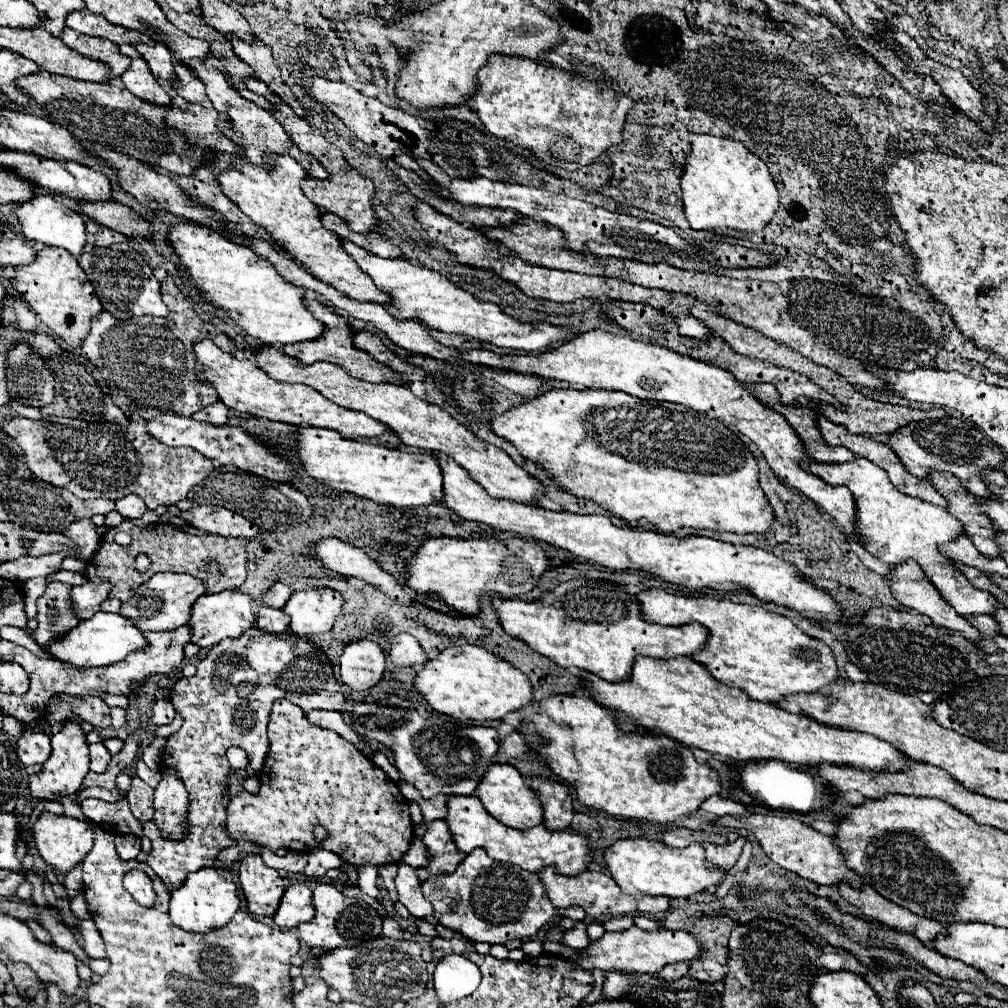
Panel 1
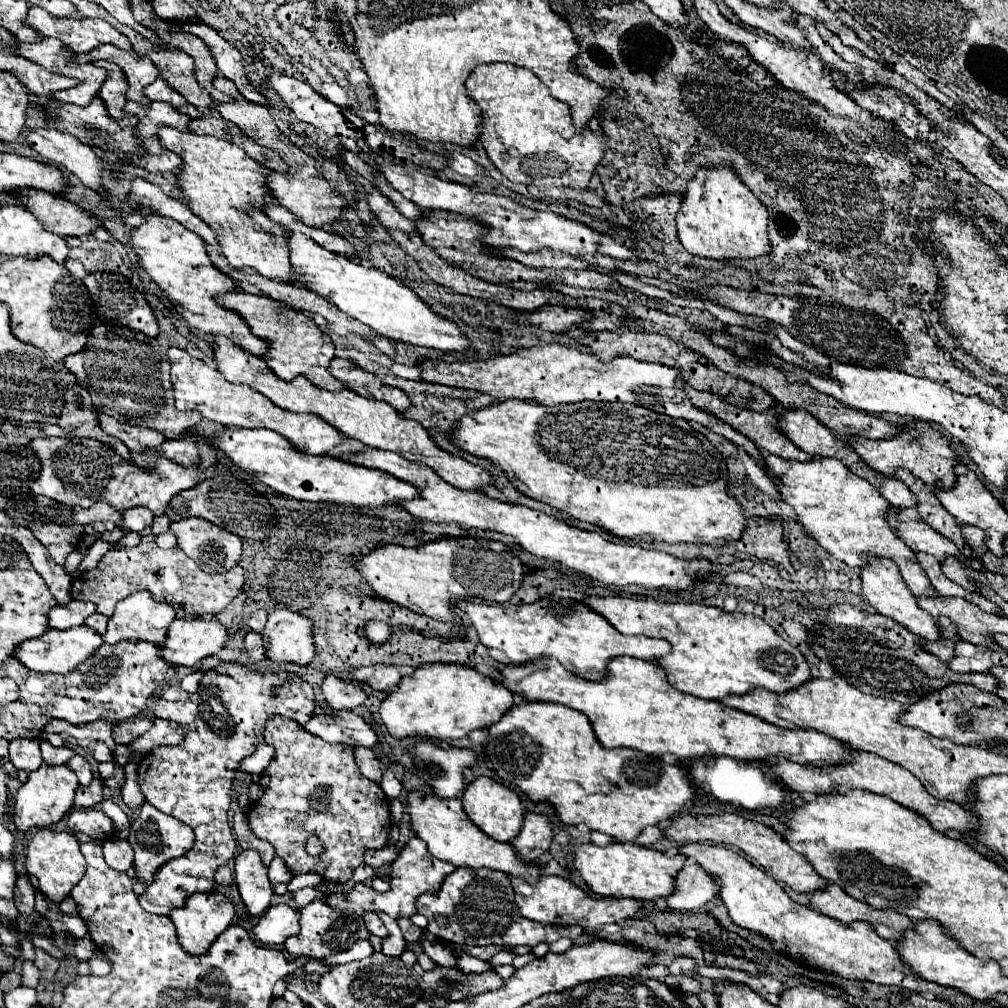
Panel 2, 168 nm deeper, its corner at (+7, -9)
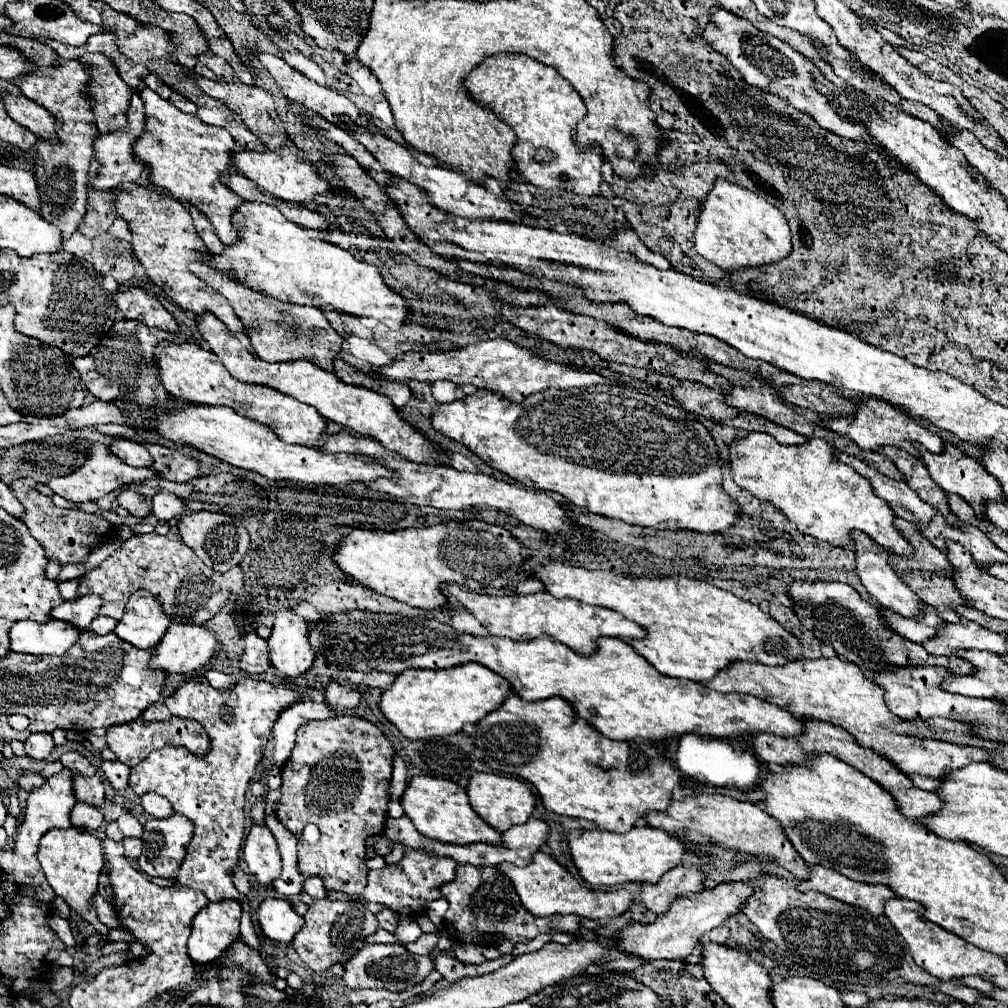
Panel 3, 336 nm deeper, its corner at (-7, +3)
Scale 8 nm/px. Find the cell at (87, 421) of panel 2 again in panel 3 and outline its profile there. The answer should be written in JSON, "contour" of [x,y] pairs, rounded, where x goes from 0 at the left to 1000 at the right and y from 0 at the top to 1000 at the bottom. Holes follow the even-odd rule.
{"contour":[[[113,437],[111,440],[111,450],[115,450],[121,458],[125,458],[127,462],[135,462],[135,464],[149,464],[151,462],[151,452],[147,450],[147,446],[135,438],[129,437]]]}

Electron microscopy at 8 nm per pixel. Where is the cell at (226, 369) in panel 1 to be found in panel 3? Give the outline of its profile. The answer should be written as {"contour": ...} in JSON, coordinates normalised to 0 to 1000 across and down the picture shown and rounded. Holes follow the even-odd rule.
{"contour":[[[159,339],[153,345],[153,355],[159,367],[159,377],[167,391],[192,401],[210,401],[210,403],[228,403],[236,411],[246,413],[266,425],[284,440],[300,440],[300,442],[313,442],[317,435],[323,431],[323,417],[317,411],[292,395],[286,395],[266,383],[250,383],[242,381],[228,373],[222,365],[218,355],[212,349],[198,345],[196,341],[173,341],[173,339]]]}

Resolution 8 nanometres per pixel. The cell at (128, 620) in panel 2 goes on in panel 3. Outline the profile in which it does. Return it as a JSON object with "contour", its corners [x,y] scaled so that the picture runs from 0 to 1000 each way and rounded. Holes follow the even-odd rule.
{"contour":[[[137,585],[125,599],[123,611],[113,629],[123,637],[147,645],[153,643],[169,621],[169,613],[161,607],[159,599],[145,585]]]}

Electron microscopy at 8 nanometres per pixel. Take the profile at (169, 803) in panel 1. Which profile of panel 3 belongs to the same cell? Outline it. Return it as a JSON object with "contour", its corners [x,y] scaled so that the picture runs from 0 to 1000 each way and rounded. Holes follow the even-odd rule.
{"contour":[[[173,808],[165,813],[155,813],[149,812],[143,817],[143,827],[141,827],[141,835],[143,835],[143,843],[137,851],[137,863],[149,871],[175,871],[177,861],[185,849],[185,839],[190,833],[190,815],[187,812],[181,812],[179,808]]]}

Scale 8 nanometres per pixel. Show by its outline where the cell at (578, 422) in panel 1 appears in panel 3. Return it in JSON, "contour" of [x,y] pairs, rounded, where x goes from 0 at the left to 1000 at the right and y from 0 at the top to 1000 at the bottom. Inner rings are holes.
{"contour":[[[611,381],[571,387],[544,385],[526,391],[516,401],[494,395],[494,391],[484,387],[472,387],[468,393],[433,401],[427,417],[433,429],[460,440],[490,466],[504,470],[524,484],[554,488],[565,500],[587,510],[651,526],[677,524],[700,530],[718,528],[732,516],[730,498],[716,486],[716,456],[704,429],[692,417],[687,417],[687,411],[681,407],[663,403],[627,385]]]}

